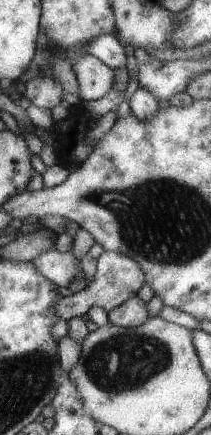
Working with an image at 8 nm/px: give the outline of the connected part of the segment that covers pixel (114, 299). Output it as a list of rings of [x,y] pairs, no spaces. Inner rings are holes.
[[[104,250],[96,259],[96,271],[88,286],[78,292],[69,294],[69,296],[62,296],[57,301],[56,317],[58,320],[68,321],[75,317],[84,318],[87,309],[91,306],[98,306],[108,313],[116,306],[123,304],[128,298],[135,297],[138,290],[143,286],[143,271],[132,258],[114,250]]]

